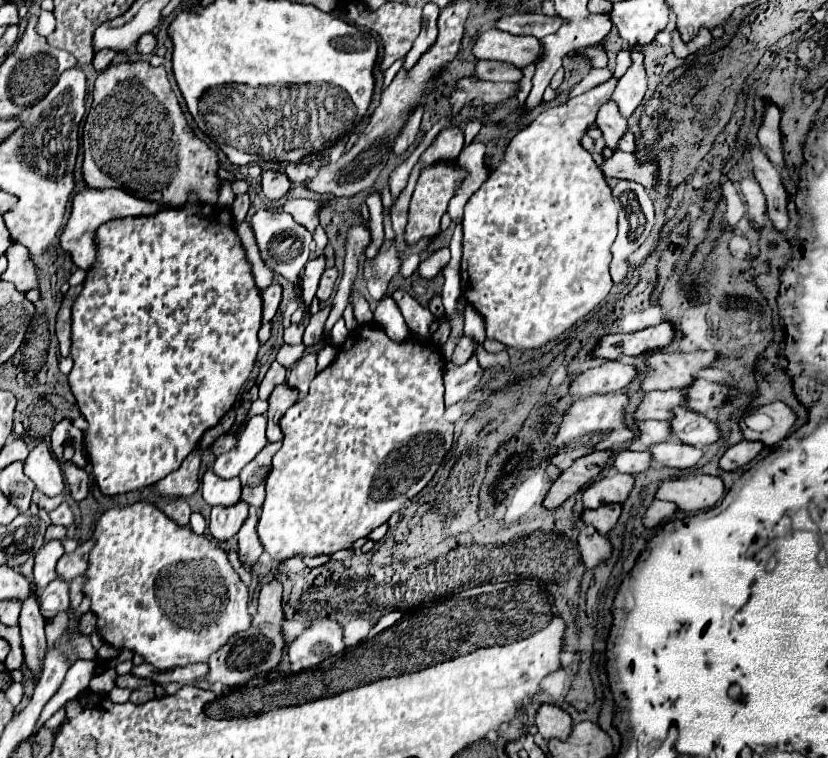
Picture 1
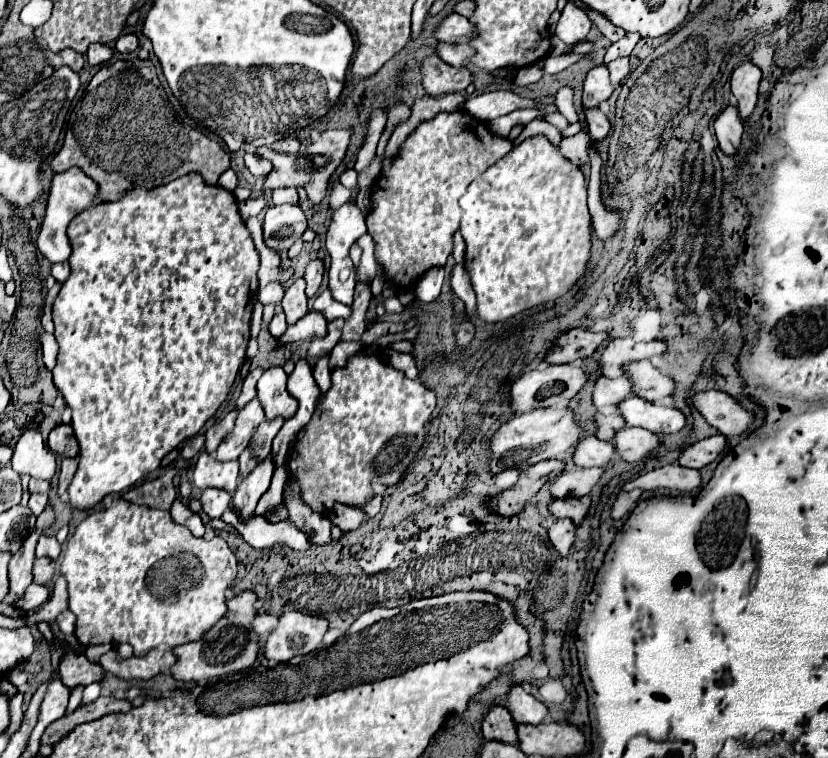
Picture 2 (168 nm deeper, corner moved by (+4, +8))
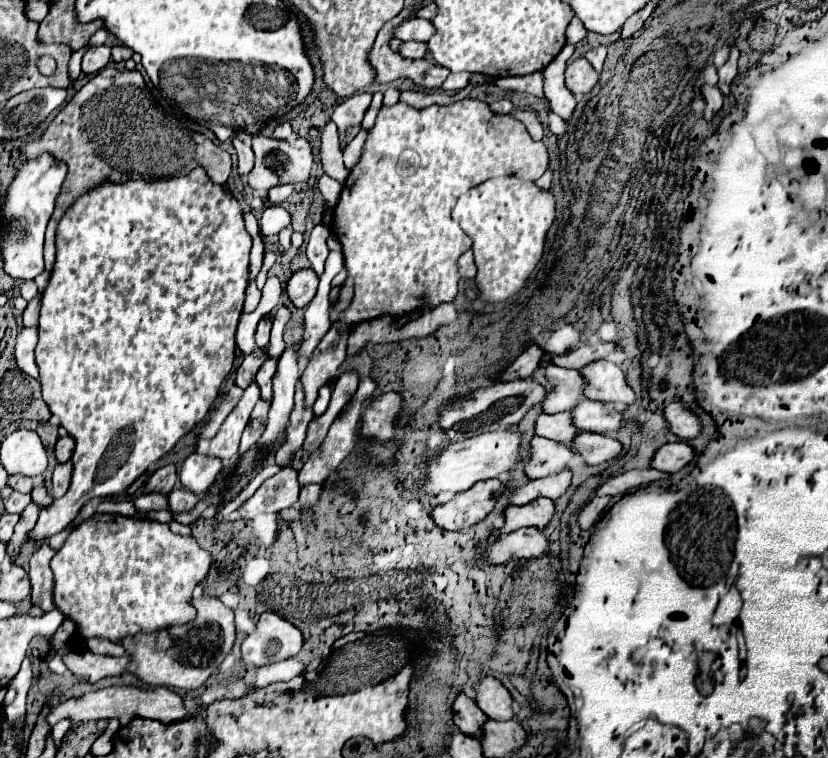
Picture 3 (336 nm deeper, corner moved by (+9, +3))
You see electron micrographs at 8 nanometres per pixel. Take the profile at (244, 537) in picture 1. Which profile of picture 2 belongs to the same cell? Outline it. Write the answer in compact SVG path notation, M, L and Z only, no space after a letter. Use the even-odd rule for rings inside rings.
M268 453L264 459L258 459L252 473L240 481L240 485L232 495L232 505L240 511L240 521L252 519L252 511L262 493L268 489L272 473L274 473L274 457L272 453Z

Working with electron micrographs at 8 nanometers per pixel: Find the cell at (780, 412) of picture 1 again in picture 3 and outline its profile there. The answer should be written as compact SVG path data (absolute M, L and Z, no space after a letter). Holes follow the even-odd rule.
M671 402L665 408L665 418L671 424L671 432L679 438L697 438L703 432L701 418L683 402Z

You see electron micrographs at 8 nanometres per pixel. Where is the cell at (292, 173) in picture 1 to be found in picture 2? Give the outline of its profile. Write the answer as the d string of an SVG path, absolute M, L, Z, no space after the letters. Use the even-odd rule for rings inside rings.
M286 137L286 139L274 141L274 143L272 143L272 149L276 149L276 151L284 151L284 153L298 153L298 149L300 149L300 141L298 141L296 137Z

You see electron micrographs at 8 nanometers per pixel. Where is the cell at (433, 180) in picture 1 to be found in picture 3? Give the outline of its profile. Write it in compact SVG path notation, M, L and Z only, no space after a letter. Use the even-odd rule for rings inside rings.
M465 98L463 102L455 102L451 106L437 106L435 104L435 106L423 108L423 110L413 110L411 106L407 106L403 102L397 102L391 108L383 106L377 120L375 120L375 126L369 130L369 138L367 138L367 144L365 144L365 154L359 160L359 164L351 170L351 174L349 174L345 186L343 186L339 204L335 206L333 230L335 230L337 238L343 244L343 258L345 258L345 266L349 270L349 278L341 286L337 302L333 302L331 308L329 308L331 310L331 322L337 320L339 328L345 328L345 326L351 326L351 324L357 324L357 322L363 322L363 320L371 320L371 318L379 318L379 316L385 316L385 314L399 316L401 322L403 322L405 316L409 316L411 312L417 312L423 306L435 306L439 302L451 302L457 294L457 280L459 280L457 258L465 250L471 248L471 238L467 238L467 234L451 218L451 208L453 208L455 200L459 198L459 194L467 192L471 186L477 186L479 182L485 182L485 180L489 180L493 176L501 176L501 174L517 174L517 176L527 178L527 180L537 180L539 176L543 176L543 172L547 168L549 168L549 150L547 150L547 146L543 142L535 142L527 134L527 130L521 122L513 120L509 114L499 116L499 114L491 112L489 104L485 104L481 100Z

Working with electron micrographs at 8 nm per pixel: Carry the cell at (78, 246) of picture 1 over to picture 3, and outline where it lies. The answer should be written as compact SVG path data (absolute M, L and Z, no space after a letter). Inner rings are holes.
M43 154L37 160L29 160L25 162L25 166L19 166L19 172L13 184L9 186L9 196L3 206L5 216L11 216L11 226L7 228L5 240L3 240L5 272L9 276L33 280L45 270L43 266L45 228L55 210L55 200L61 192L65 176L67 176L67 166L51 158L49 154Z

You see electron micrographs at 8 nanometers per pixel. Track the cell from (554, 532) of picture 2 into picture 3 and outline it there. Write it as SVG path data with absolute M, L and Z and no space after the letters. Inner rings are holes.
M529 526L511 532L509 536L495 542L487 552L491 564L507 562L509 558L545 558L549 554L549 540L541 528Z

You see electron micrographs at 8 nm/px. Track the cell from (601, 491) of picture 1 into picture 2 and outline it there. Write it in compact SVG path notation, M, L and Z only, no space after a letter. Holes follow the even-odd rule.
M572 469L560 473L552 483L550 483L550 493L552 497L566 497L566 495L588 495L590 489L596 485L600 479L602 469Z

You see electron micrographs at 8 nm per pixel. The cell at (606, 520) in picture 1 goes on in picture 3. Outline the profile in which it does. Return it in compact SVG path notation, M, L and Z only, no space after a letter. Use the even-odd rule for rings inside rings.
M537 498L527 506L509 506L505 510L505 526L501 530L495 530L495 534L507 534L523 526L545 528L549 526L553 514L555 514L555 502L549 498Z

